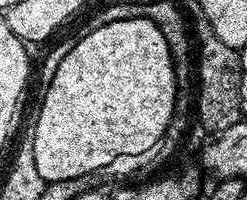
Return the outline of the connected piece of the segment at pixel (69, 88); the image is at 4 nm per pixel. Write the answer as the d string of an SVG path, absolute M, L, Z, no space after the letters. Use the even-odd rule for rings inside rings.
M128 18L126 21L110 22L109 25L98 26L92 31L85 31L85 36L77 39L69 53L59 60L52 72L52 81L44 92L44 101L40 104L40 113L34 116L36 131L34 133L34 159L38 171L47 183L58 182L60 177L74 176L79 172L95 168L97 165L108 163L112 157L121 153L140 152L140 149L148 148L156 137L165 139L168 124L172 120L172 114L176 110L176 90L178 81L176 79L176 66L172 62L170 46L157 24L148 21L147 18Z

